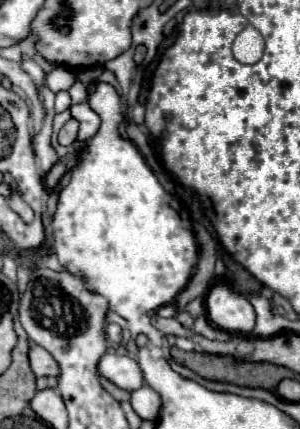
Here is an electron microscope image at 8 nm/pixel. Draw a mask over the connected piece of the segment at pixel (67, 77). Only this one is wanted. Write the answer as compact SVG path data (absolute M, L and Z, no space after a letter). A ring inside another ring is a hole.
M55 66L49 74L47 74L47 86L53 92L61 92L61 90L69 90L75 84L75 72L71 68L63 68L63 66Z

